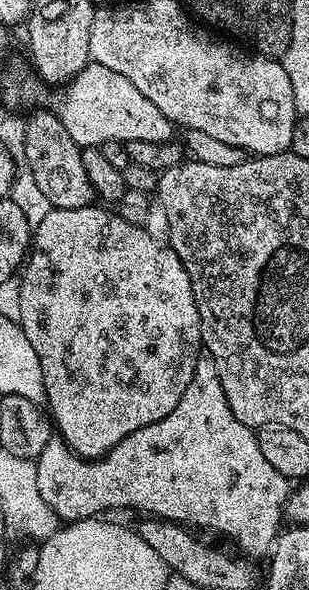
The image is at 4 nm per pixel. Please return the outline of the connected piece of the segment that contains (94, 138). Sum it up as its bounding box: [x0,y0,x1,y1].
[56,61,175,147]

